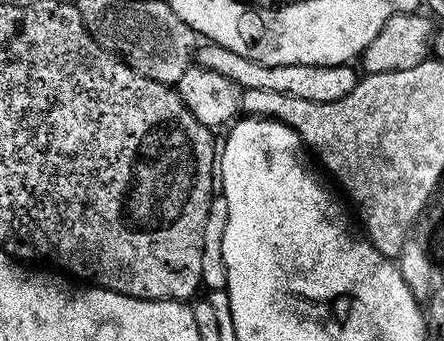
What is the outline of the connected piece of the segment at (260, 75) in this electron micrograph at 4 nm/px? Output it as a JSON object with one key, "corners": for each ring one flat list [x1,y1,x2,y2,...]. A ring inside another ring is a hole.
{"corners":[[212,43,202,44,198,48,195,61,207,71,219,71,219,75,227,75,227,79,231,79,242,91,279,91,283,95,295,95,295,99,311,99,311,103,331,103,335,99,343,99,359,80,358,70,349,69,353,67,310,67,299,63,264,65,255,59,247,59,247,55,239,55,227,47]]}

